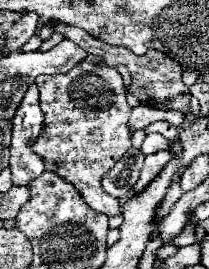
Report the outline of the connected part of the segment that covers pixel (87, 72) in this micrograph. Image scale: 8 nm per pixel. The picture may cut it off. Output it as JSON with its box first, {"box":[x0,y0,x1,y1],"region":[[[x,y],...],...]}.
{"box":[33,60,131,218],"region":[[[83,60],[67,74],[39,76],[35,84],[41,92],[45,128],[41,130],[41,136],[33,140],[33,152],[41,156],[45,170],[71,182],[93,210],[109,218],[121,214],[119,202],[101,188],[103,174],[107,174],[131,148],[131,106],[125,100],[121,74],[111,66]]]}

